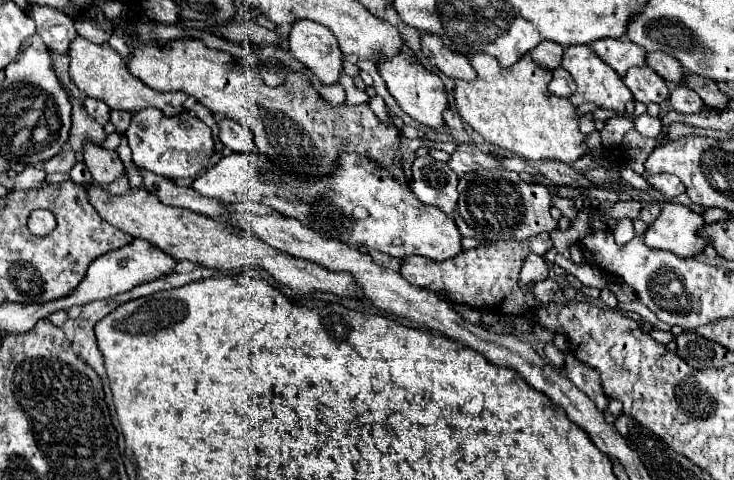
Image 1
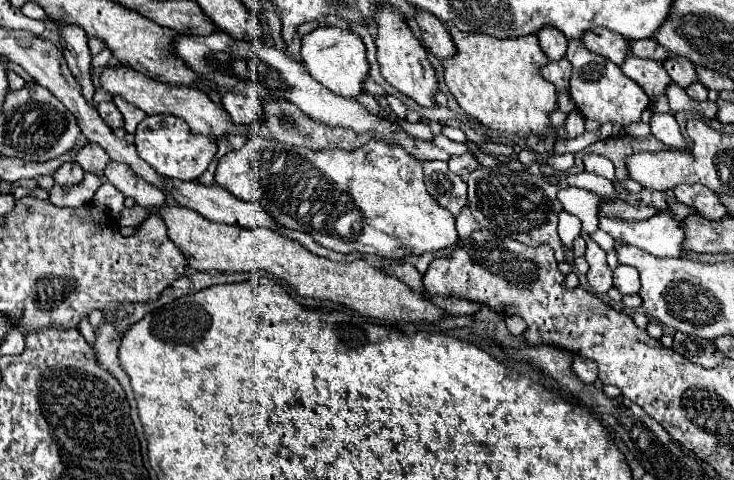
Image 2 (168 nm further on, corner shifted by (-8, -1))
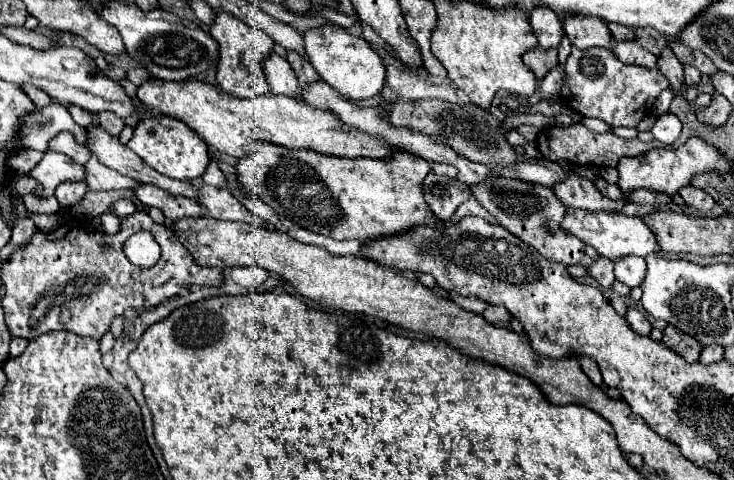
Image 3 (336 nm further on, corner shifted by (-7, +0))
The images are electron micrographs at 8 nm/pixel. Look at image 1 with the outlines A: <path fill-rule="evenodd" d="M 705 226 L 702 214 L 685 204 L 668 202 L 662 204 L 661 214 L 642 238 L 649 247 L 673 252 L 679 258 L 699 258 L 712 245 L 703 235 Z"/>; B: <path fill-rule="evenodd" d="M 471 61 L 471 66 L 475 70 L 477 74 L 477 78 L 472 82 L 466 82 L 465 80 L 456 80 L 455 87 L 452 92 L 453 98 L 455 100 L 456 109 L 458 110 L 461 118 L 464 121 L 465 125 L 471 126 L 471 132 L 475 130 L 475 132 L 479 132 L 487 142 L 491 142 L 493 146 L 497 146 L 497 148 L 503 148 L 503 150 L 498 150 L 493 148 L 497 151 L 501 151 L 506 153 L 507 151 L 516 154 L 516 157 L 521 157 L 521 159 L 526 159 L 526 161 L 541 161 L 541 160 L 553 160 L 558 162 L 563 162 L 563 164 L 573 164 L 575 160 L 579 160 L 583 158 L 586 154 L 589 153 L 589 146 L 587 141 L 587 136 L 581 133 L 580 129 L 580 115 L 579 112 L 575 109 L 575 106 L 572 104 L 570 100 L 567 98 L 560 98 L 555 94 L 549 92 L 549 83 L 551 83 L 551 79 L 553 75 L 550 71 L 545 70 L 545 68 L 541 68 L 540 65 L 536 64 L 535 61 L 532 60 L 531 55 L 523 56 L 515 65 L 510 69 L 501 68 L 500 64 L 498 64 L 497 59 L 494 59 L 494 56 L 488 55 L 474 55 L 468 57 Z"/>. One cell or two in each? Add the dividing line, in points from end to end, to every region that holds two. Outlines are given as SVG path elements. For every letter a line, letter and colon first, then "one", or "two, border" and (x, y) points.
A: one
B: one

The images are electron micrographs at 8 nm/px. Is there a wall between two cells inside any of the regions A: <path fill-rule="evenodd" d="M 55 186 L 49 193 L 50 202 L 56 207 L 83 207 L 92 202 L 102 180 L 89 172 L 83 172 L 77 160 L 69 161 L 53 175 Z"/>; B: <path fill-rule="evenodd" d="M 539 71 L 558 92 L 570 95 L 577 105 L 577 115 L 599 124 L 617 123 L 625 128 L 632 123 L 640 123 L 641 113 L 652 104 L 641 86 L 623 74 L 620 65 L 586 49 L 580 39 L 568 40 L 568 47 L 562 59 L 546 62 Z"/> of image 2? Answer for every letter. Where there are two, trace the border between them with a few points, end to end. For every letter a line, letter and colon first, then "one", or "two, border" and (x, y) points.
A: two, border (85, 172), (80, 182), (73, 187), (62, 187), (55, 184)
B: two, border (564, 55), (571, 66), (568, 78), (568, 92)

